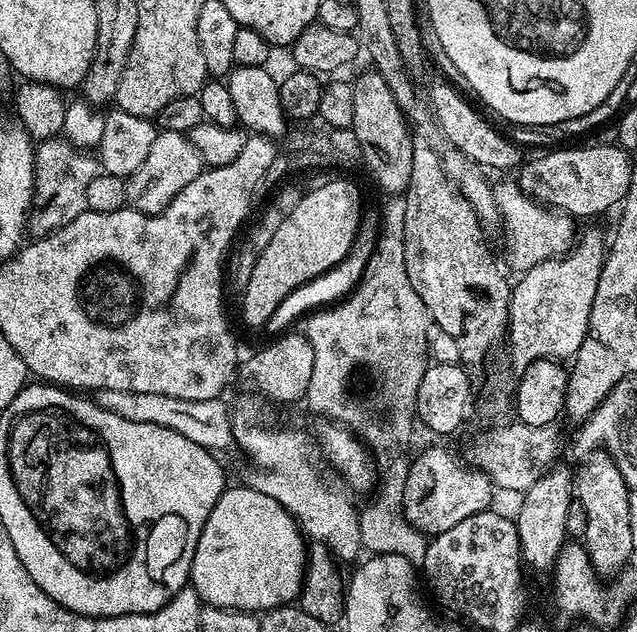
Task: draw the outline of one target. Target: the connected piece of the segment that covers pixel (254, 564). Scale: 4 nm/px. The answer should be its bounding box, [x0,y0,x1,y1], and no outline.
[190,484,306,612]

